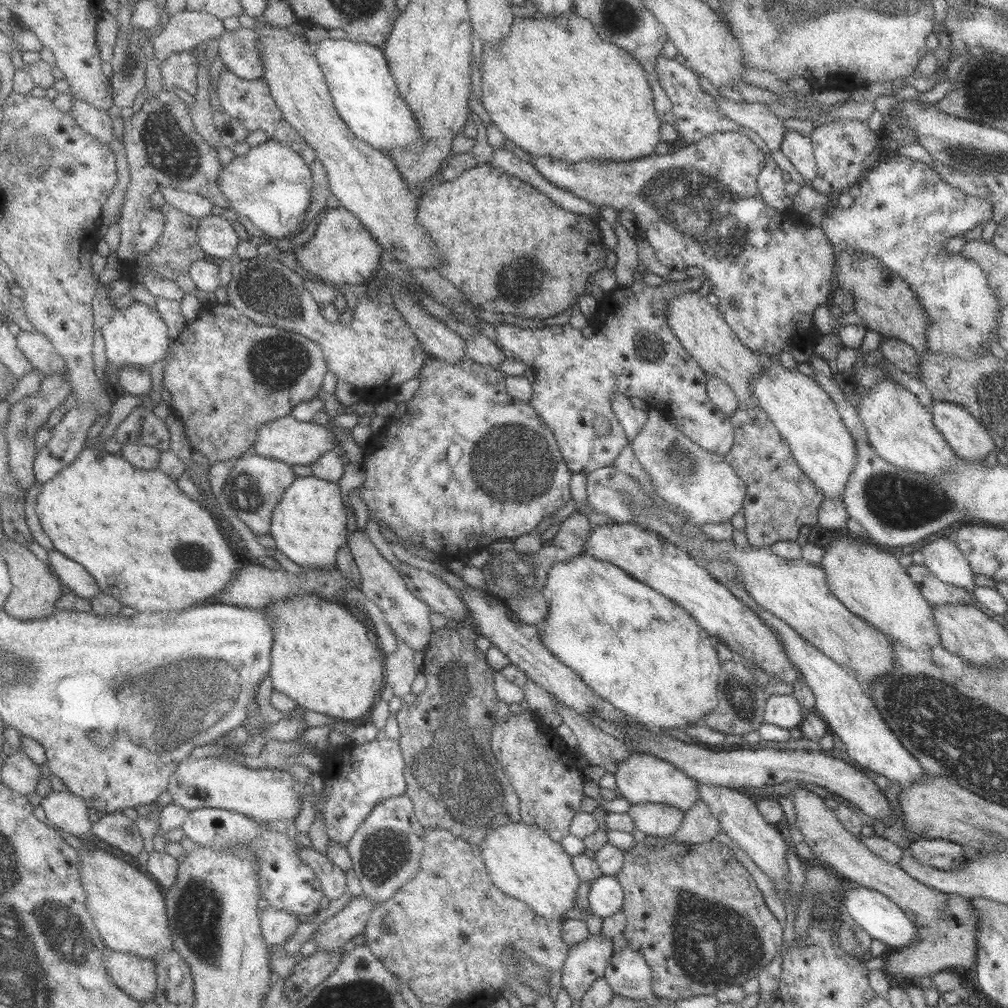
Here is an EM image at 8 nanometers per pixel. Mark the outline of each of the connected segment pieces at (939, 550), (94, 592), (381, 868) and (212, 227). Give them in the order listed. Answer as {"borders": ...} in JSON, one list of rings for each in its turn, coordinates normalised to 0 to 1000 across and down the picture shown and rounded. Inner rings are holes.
{"borders":[[[[931,533],[916,542],[917,560],[932,573],[958,585],[968,583],[966,568],[954,547],[940,534]]],[[[56,544],[48,547],[48,550],[51,562],[63,575],[67,585],[91,597],[95,592],[101,590],[101,583],[97,579],[97,574],[89,569],[85,562],[72,554],[67,554],[65,550]]],[[[404,787],[377,795],[359,814],[343,841],[349,849],[350,862],[360,879],[360,886],[372,897],[389,891],[418,862],[422,824]]],[[[208,213],[200,217],[198,233],[199,244],[211,256],[233,257],[241,239],[231,219],[220,213]]]]}

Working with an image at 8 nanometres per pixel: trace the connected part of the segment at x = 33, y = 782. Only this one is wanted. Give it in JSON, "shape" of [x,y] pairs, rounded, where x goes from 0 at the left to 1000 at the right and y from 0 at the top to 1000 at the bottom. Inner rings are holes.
{"shape":[[[23,744],[7,751],[4,757],[5,761],[1,765],[4,777],[25,789],[37,786],[43,773],[41,758],[34,756]]]}

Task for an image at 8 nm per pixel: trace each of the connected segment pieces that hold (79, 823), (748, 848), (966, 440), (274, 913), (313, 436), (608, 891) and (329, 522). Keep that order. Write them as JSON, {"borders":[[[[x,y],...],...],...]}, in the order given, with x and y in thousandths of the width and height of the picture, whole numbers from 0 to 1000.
{"borders":[[[[54,785],[43,796],[49,813],[63,824],[87,836],[94,815],[89,813],[89,799],[81,790],[67,786]]],[[[691,776],[693,792],[706,804],[707,809],[712,812],[718,824],[735,841],[765,873],[777,873],[783,871],[780,845],[782,838],[780,832],[772,825],[769,818],[760,815],[760,813],[750,802],[749,796],[740,787],[732,783],[720,782],[718,780],[702,780]]],[[[926,397],[924,402],[921,403],[924,409],[927,423],[929,427],[934,431],[934,434],[939,438],[944,447],[948,448],[948,451],[952,455],[960,456],[978,456],[984,447],[990,448],[990,443],[982,430],[974,423],[973,419],[970,419],[966,412],[963,412],[953,401],[940,398]]],[[[266,899],[259,909],[262,919],[264,936],[270,939],[282,939],[294,927],[298,913],[285,903],[276,903]]],[[[292,412],[268,418],[258,428],[257,436],[252,441],[253,450],[275,455],[288,461],[309,462],[326,446],[333,444],[332,431],[324,424],[310,418],[298,419]]],[[[597,868],[585,878],[584,901],[595,911],[603,911],[616,903],[619,897],[619,884],[614,873],[609,869]]],[[[311,471],[296,474],[274,502],[269,531],[275,536],[275,544],[301,563],[332,563],[334,550],[343,540],[343,530],[343,504],[339,488],[331,478]]]]}

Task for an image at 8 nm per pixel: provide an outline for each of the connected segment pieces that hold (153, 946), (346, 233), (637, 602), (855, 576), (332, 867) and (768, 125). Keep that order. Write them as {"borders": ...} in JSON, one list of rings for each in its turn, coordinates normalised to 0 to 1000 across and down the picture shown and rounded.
{"borders":[[[[101,842],[80,845],[82,874],[88,885],[88,902],[106,938],[119,945],[155,953],[159,945],[174,942],[169,921],[168,893],[165,882],[144,861]]],[[[336,204],[322,209],[312,232],[302,244],[293,246],[293,258],[310,274],[315,274],[324,281],[346,282],[357,287],[377,266],[377,255],[381,248],[354,213],[343,206]]],[[[577,549],[569,554],[558,558],[551,558],[543,567],[542,577],[537,585],[542,592],[544,607],[541,612],[539,624],[535,624],[535,630],[539,640],[562,661],[564,661],[573,671],[595,691],[609,699],[609,702],[621,707],[629,716],[648,723],[681,723],[683,720],[695,717],[700,707],[712,702],[711,691],[712,669],[715,667],[714,655],[710,649],[710,637],[704,633],[700,625],[692,621],[692,616],[685,613],[686,609],[677,605],[677,601],[669,599],[661,591],[653,589],[645,581],[635,578],[627,573],[620,565],[613,563],[605,557],[596,557],[585,549]]],[[[840,531],[829,534],[820,543],[813,561],[817,564],[821,584],[845,608],[905,645],[933,642],[925,599],[915,591],[891,555],[860,537],[859,532],[850,535]]],[[[310,839],[297,842],[297,848],[313,864],[314,870],[318,872],[322,889],[327,893],[337,891],[347,884],[344,880],[343,864],[333,859],[324,848]]],[[[717,95],[711,99],[712,110],[716,116],[752,132],[766,152],[775,147],[781,128],[776,124],[778,120],[771,117],[763,105],[755,102],[728,101]]]]}

